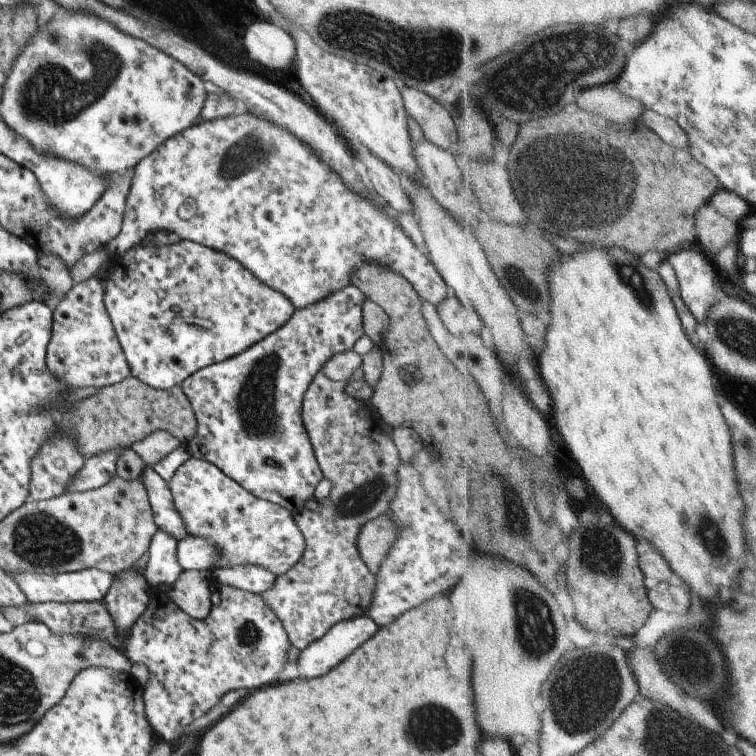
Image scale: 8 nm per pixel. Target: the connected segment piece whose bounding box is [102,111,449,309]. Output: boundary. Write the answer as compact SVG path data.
M249 111L236 116L221 117L212 121L201 121L195 123L185 130L165 139L153 152L142 158L135 166L132 181L125 199L124 213L120 231L102 248L102 253L107 256L115 254L123 255L129 249L140 242L145 235L155 231L174 232L183 241L193 241L204 247L222 252L240 262L259 282L269 288L283 294L291 301L294 309L304 309L320 300L327 298L333 291L340 291L350 284L350 278L354 271L366 263L374 263L384 267L388 271L402 276L412 287L413 290L427 302L437 305L441 299L449 296L449 290L436 272L434 266L422 255L405 236L396 219L396 214L387 207L379 196L371 191L371 197L375 197L376 203L371 197L362 197L354 193L343 181L342 178L325 162L318 154L300 138L291 134L285 127L276 125L261 117L256 117Z

